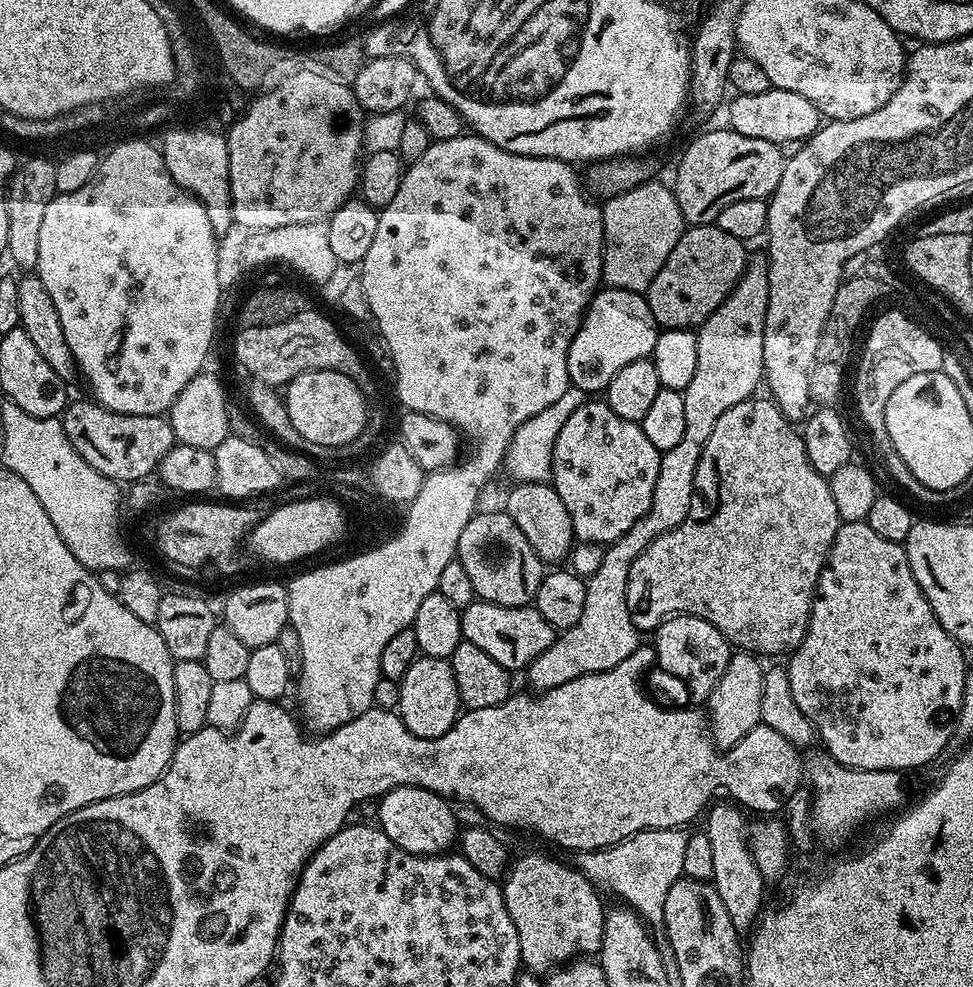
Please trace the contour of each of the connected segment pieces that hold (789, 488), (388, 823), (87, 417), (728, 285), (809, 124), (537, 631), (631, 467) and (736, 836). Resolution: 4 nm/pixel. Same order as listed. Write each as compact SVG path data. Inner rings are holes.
M753 398L738 402L738 406L730 406L718 423L714 426L710 438L704 447L707 463L712 463L712 472L716 475L716 509L705 520L689 518L683 520L674 530L654 538L638 558L630 566L630 574L626 582L626 610L630 610L630 622L641 634L651 633L662 622L666 622L671 616L697 616L706 622L710 622L728 639L728 643L737 649L755 654L757 657L780 656L791 654L804 640L808 632L808 619L812 613L812 598L816 595L816 583L820 577L820 571L828 561L828 551L836 537L836 531L842 523L838 514L838 506L834 506L834 494L830 494L828 480L818 470L814 470L812 463L808 461L803 435L794 429L793 421L786 419L780 412L778 405L771 399Z
M398 786L379 797L380 820L378 826L402 850L419 856L438 856L449 851L457 843L458 827L453 805L445 797L425 788Z
M73 399L62 413L70 446L106 478L117 482L147 481L159 469L162 458L177 443L171 419L164 416L118 414L103 408L95 399Z
M716 223L685 227L678 246L670 250L670 258L658 270L646 293L648 305L657 325L665 328L699 329L710 314L714 314L744 273L750 255L745 241L726 234Z
M771 87L766 90L766 94L736 94L731 98L727 127L738 134L746 134L746 138L762 138L781 146L795 145L807 140L822 127L818 106L802 98L802 94L794 94L794 90Z
M479 598L461 611L460 621L463 639L486 650L486 654L490 654L490 658L494 658L498 666L509 670L527 669L534 658L542 654L542 650L546 650L556 641L558 635L557 629L552 628L550 622L546 622L546 618L542 618L542 614L538 614L534 606L502 606Z
M585 399L584 404L578 406L570 418L566 418L562 430L558 430L552 451L550 483L570 514L573 537L577 541L589 540L599 546L607 546L622 538L622 534L626 534L626 530L630 530L630 526L634 526L634 522L650 510L661 455L650 443L650 438L646 438L637 421L618 418L618 414L614 414L603 399Z
M713 803L706 812L706 831L710 846L714 849L714 874L711 883L718 890L718 898L722 898L722 906L726 906L726 914L730 914L730 922L734 922L737 932L744 934L757 923L762 911L760 903L764 900L766 881L752 857L750 824L749 821L744 821L745 813L735 803L727 803Z

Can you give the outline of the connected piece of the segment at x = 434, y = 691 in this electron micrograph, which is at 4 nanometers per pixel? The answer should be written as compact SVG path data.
M421 655L406 670L406 674L398 681L400 685L400 721L418 738L438 738L446 734L456 724L456 717L462 711L458 698L458 686L454 682L454 670L448 660Z

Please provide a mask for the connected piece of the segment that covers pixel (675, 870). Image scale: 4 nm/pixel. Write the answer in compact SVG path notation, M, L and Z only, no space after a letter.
M656 828L654 831L640 831L622 843L612 844L608 848L579 853L576 864L587 880L598 890L618 896L622 899L619 901L647 916L647 914L654 913L655 910L657 913L657 910L663 907L670 886L676 880L681 879L684 869L682 857L686 840L687 835L681 829L676 828Z

